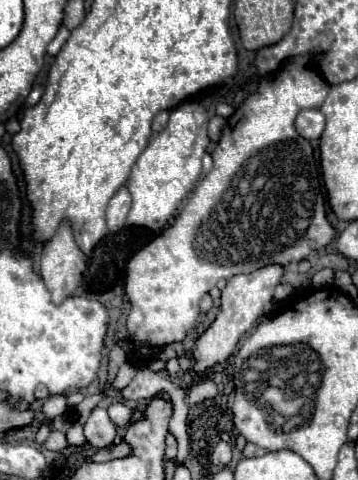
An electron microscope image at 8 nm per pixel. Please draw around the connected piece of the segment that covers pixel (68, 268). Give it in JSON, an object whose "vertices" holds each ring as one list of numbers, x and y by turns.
{"vertices":[[65,219,57,233,45,243,41,255,41,277,53,303,61,303,75,293,85,265,85,253,79,249,71,223]]}

